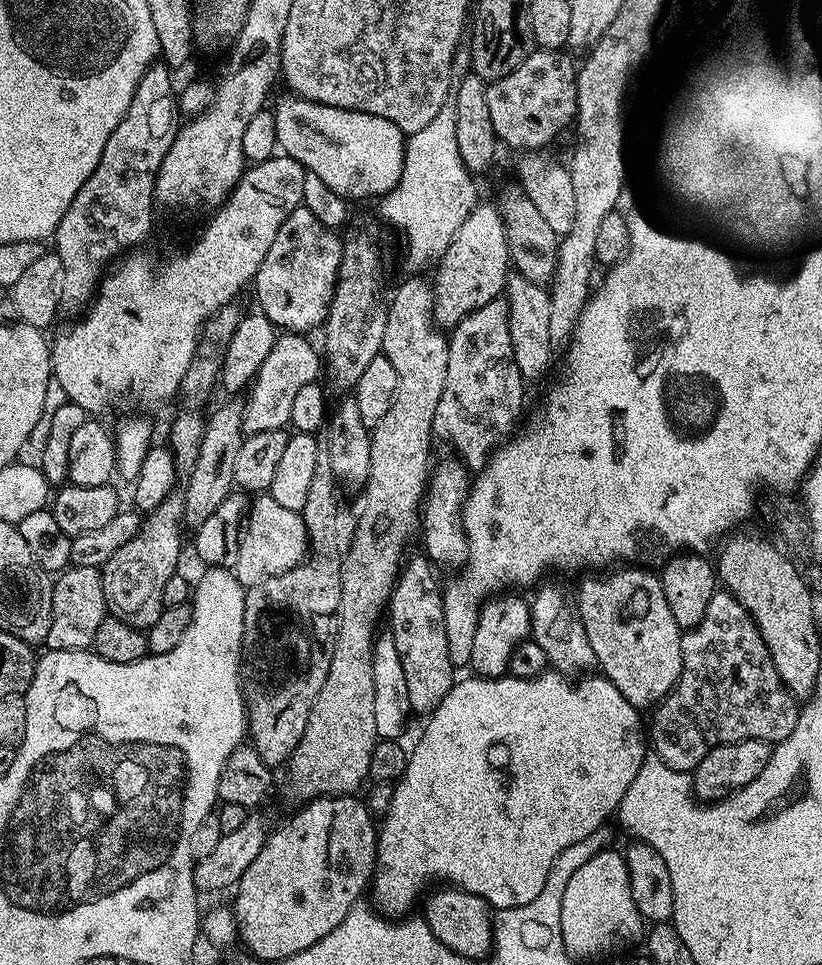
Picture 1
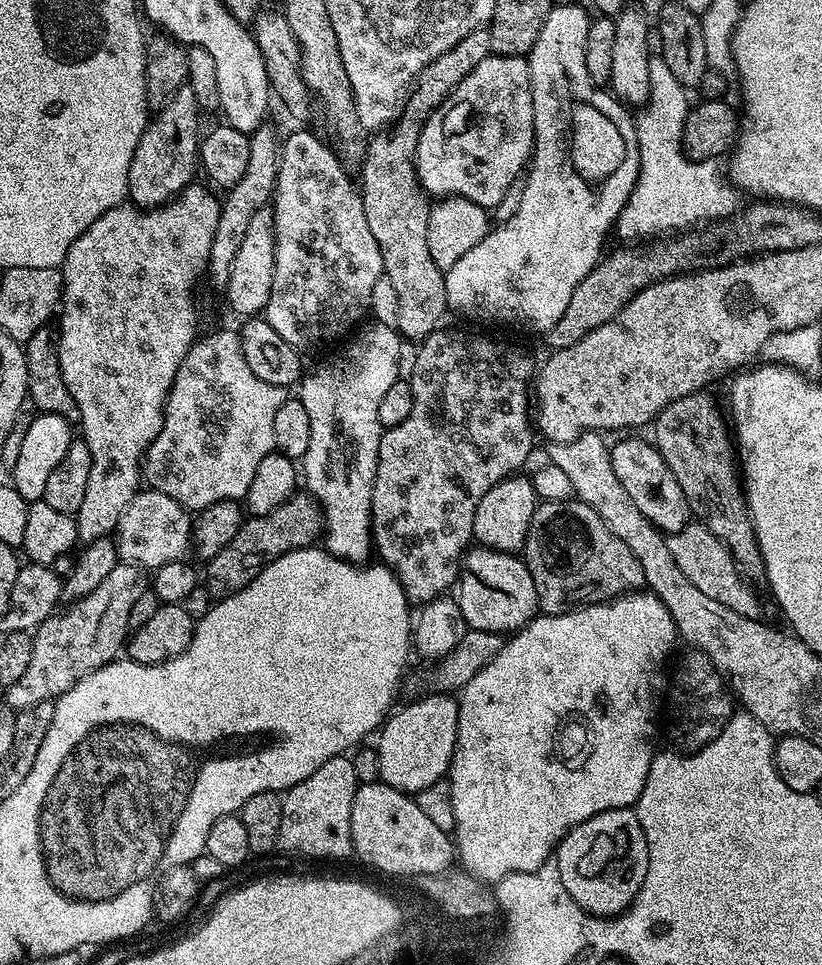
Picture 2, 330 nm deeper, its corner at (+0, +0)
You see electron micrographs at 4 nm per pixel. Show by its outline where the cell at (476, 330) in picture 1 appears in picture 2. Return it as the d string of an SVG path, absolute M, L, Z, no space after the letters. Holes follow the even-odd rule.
M437 330L426 339L419 341L416 361L412 364L410 383L414 390L414 406L406 422L393 428L383 429L378 446L378 466L376 477L372 483L372 542L375 551L380 552L379 559L385 568L392 569L398 578L402 590L406 594L409 605L416 606L421 602L437 600L445 595L460 579L460 561L464 553L473 543L472 527L474 526L474 510L478 510L478 502L482 502L482 494L490 490L500 480L515 476L528 460L532 452L532 436L534 437L534 420L530 415L530 385L534 380L534 364L520 348L511 348L508 344L499 344L488 336L471 336L468 332L444 332Z

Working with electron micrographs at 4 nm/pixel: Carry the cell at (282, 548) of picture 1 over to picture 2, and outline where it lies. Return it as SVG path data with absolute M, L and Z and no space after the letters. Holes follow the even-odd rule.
M141 490L122 510L114 533L116 555L121 561L139 566L144 570L154 570L166 566L166 562L185 559L192 547L192 521L189 509L184 508L170 494L151 490Z

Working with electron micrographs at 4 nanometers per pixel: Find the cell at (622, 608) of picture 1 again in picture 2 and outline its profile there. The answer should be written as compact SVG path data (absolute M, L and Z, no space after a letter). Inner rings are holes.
M575 498L537 503L522 559L534 578L539 611L550 616L585 604L603 604L645 587L642 566L630 554L630 546L593 508Z

